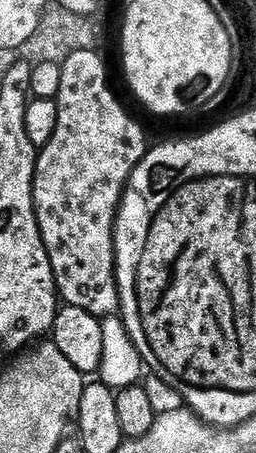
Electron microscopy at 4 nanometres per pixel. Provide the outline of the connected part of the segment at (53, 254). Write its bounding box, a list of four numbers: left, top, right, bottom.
[34,49,148,319]

